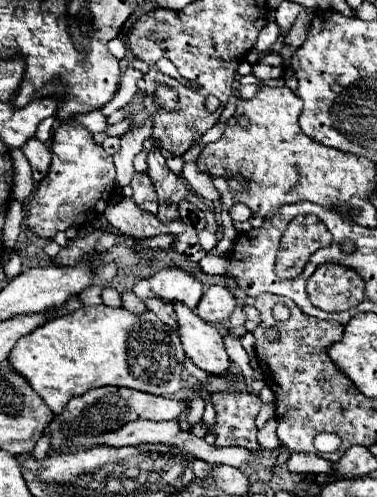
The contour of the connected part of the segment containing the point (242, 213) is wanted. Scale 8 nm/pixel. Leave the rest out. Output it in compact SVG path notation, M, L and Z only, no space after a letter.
M234 204L230 210L228 210L228 214L230 214L230 218L234 220L234 222L244 222L244 220L248 220L250 218L250 208L246 206L246 204Z

